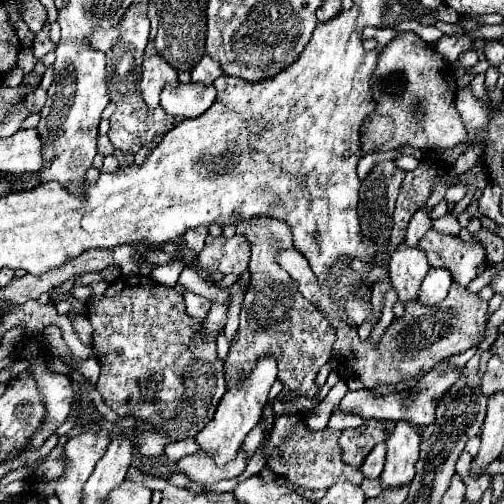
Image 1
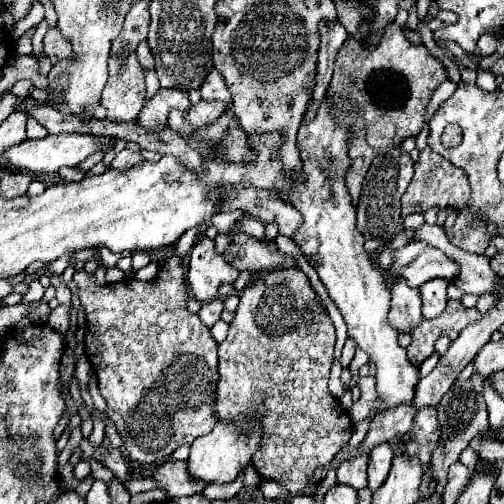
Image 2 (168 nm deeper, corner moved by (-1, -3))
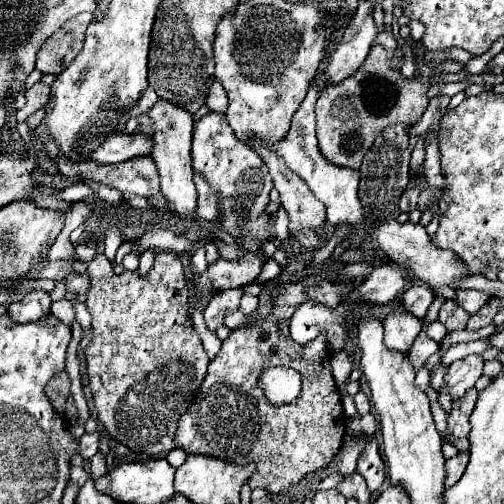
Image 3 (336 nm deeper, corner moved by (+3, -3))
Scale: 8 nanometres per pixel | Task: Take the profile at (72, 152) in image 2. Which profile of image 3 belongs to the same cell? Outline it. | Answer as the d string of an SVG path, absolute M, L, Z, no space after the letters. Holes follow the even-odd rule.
M111 133L103 139L103 143L87 157L87 161L93 163L121 163L137 155L151 155L153 141L147 139L145 135L127 135L127 133Z

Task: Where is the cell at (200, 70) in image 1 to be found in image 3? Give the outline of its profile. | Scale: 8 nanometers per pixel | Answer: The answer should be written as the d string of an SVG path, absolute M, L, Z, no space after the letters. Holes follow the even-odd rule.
M217 79L213 81L213 85L211 85L211 89L209 89L209 95L207 95L205 105L207 105L211 111L225 113L225 107L227 107L227 95L225 95L225 89L221 87L221 83L217 83Z

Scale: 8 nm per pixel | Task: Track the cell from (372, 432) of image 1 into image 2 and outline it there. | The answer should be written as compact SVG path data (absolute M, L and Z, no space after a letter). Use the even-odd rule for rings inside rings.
M367 455L351 459L349 463L341 463L341 467L337 469L337 483L349 485L357 491L365 489L367 487Z

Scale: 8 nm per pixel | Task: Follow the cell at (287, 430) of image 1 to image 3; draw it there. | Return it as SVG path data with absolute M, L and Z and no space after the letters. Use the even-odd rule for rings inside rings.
M311 275L311 279L307 277L301 281L271 285L271 293L271 313L263 317L253 311L249 319L255 323L233 329L223 341L221 351L209 363L209 371L201 383L197 399L179 421L175 443L187 453L203 453L239 465L255 463L257 471L251 475L251 489L261 487L267 493L281 493L301 481L307 473L325 467L337 455L343 445L347 417L331 375L331 351L325 335L299 345L281 333L279 321L289 319L295 307L307 299L315 299L317 303L333 309L349 293L349 287ZM275 365L297 369L305 387L293 403L283 407L271 407L265 393L261 393L261 387L257 385L261 371Z

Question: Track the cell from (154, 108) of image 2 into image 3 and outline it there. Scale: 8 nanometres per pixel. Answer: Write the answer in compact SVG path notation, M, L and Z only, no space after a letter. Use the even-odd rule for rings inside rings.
M159 99L151 111L147 113L153 121L153 161L161 175L161 193L167 199L169 209L185 219L191 219L197 205L197 191L193 183L193 167L191 167L191 135L193 135L193 115L175 103Z

